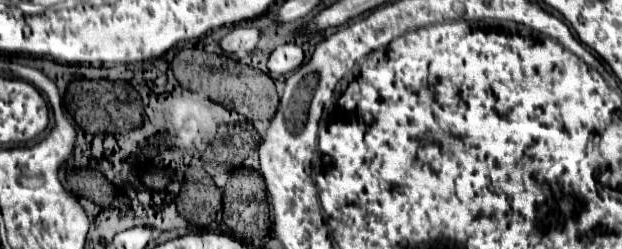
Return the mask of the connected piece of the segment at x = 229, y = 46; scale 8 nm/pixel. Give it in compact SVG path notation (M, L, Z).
M238 26L232 32L228 32L222 40L220 40L220 48L226 54L238 54L238 52L248 52L258 44L260 38L260 30L252 28L252 26Z

